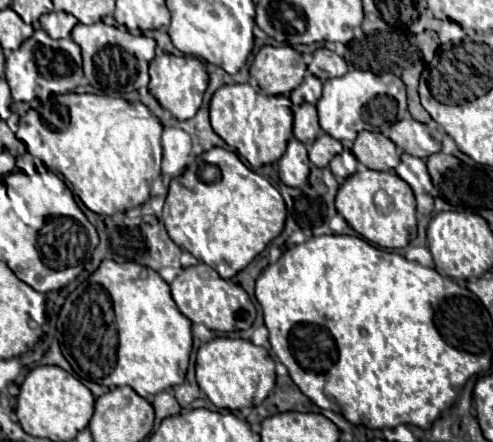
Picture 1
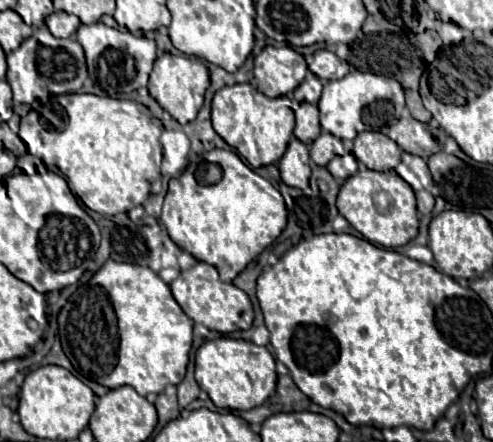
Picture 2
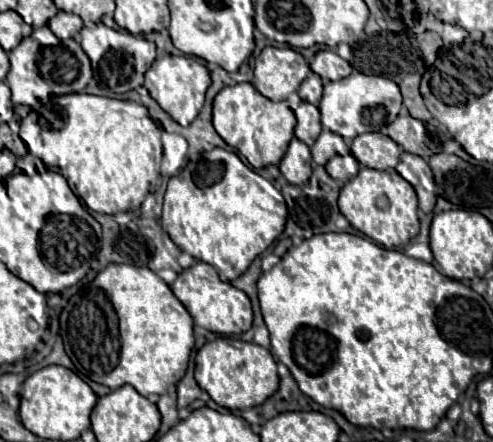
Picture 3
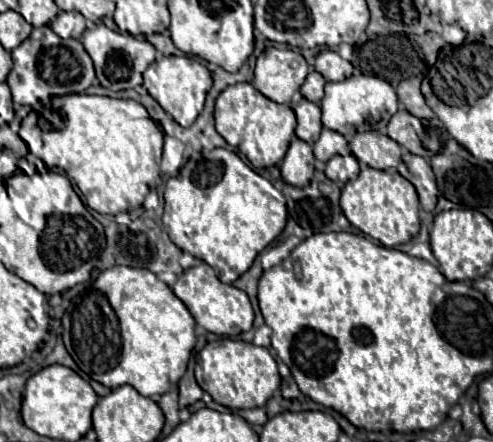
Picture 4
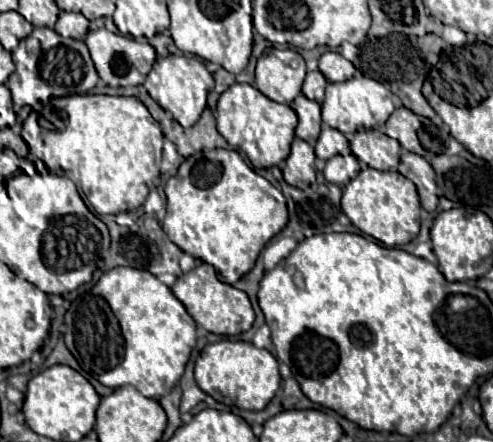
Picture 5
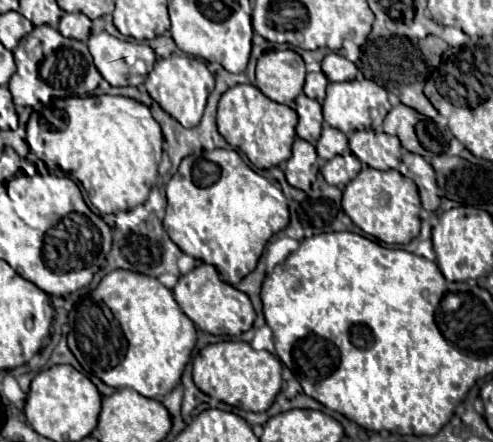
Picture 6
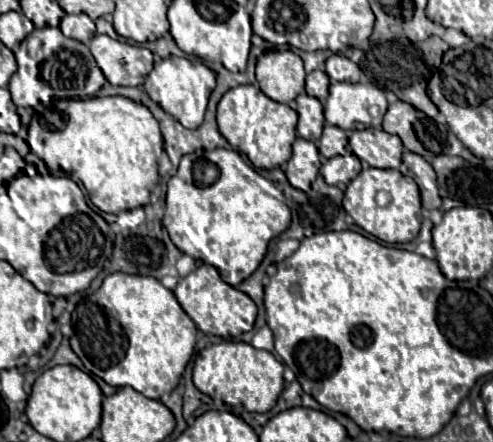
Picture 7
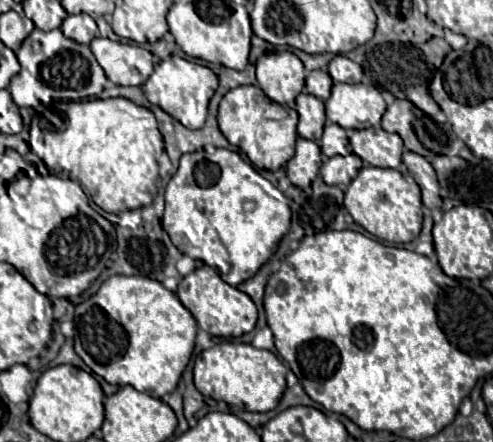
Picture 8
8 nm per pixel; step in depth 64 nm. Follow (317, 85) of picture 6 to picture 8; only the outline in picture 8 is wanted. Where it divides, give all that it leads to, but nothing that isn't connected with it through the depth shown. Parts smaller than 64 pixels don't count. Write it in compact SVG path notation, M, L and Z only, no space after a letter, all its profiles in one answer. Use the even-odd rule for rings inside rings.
M312 70L306 78L306 92L320 98L322 102L328 100L332 90L332 78L324 70Z

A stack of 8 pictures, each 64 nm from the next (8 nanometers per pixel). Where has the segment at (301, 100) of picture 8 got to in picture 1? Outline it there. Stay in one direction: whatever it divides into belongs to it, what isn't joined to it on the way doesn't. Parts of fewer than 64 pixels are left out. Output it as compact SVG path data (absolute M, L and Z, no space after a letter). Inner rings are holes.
M302 104L296 108L294 112L294 136L306 146L310 148L312 142L318 138L320 134L320 126L318 126L318 116L316 116L316 106L312 104Z

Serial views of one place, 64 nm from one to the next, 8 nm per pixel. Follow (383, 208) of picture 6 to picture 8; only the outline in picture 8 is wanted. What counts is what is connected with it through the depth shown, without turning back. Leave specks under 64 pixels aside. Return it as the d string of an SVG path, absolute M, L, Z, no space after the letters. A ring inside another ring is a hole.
M364 166L350 182L344 196L344 206L356 224L360 224L372 236L392 244L406 244L414 240L422 230L423 204L420 187L410 175L392 168Z

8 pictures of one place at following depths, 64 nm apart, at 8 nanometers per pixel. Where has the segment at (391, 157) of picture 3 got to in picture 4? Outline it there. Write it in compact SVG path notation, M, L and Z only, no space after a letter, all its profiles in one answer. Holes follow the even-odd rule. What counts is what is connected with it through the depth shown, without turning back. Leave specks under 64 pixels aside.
M374 130L354 136L350 142L350 150L358 158L358 162L376 170L396 168L402 156L400 144L396 144L392 138Z

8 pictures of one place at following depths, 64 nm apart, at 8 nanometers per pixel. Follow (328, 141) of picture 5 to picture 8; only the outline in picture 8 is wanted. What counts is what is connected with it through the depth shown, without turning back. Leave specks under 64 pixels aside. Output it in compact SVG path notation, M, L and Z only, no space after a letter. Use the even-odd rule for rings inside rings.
M326 122L324 126L324 136L320 140L320 148L322 148L322 154L332 158L332 156L346 156L350 154L350 142L348 142L348 134L344 128L340 128L338 124L332 124L332 122Z

